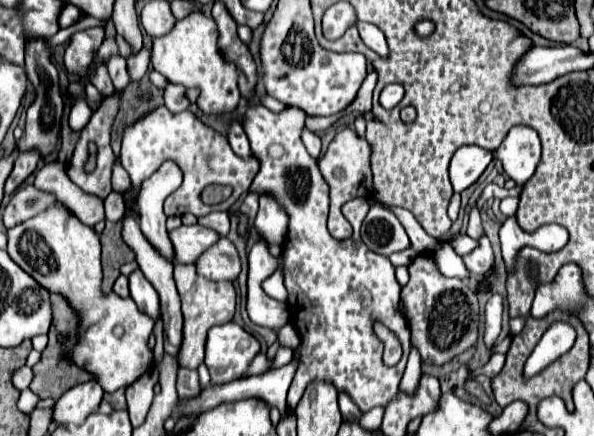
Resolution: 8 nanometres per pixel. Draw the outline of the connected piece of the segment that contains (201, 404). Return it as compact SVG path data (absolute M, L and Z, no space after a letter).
M294 354L292 362L282 366L282 368L274 368L274 370L268 370L264 374L256 374L256 376L248 376L244 380L236 380L236 382L230 382L230 384L222 384L218 388L204 388L202 390L202 396L198 396L198 400L194 404L186 404L186 408L182 408L182 404L176 404L176 414L200 414L204 410L210 410L222 402L234 402L234 400L244 400L244 398L262 398L266 400L270 406L278 406L280 410L286 408L286 392L290 388L290 382L294 378L294 372L298 368L298 356L300 354Z

